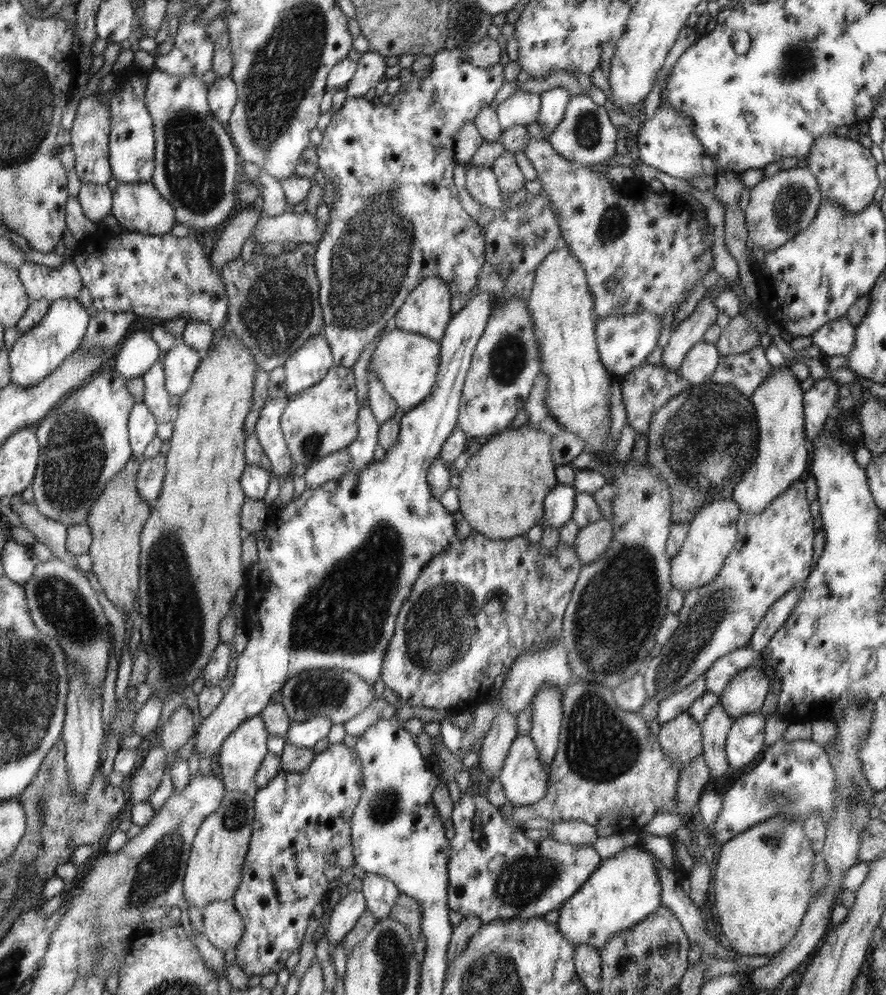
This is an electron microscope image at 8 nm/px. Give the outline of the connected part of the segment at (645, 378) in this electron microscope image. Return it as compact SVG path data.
M645 362L622 377L621 397L627 412L627 420L635 430L636 437L647 434L654 414L664 407L673 396L692 387L694 384L690 384L676 368L665 368L665 365L661 363L652 365Z

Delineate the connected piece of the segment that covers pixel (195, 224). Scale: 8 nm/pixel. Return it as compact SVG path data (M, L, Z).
M154 64L153 69L147 72L145 104L147 110L150 112L150 117L153 120L154 137L155 137L155 169L152 175L151 183L156 185L157 191L161 193L162 198L170 202L170 205L174 206L177 216L177 224L185 224L192 230L206 230L206 228L214 228L222 222L226 222L226 218L230 216L232 208L234 208L234 202L236 202L236 176L238 176L238 170L242 168L240 166L240 153L237 148L234 148L233 138L230 137L227 126L222 125L222 122L218 121L214 117L213 110L210 109L210 104L206 100L206 86L202 82L202 75L190 76L190 77L174 77L160 69L156 69Z

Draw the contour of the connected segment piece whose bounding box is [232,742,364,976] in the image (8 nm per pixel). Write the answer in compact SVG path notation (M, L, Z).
M342 742L329 744L302 772L281 769L266 786L254 792L253 830L242 867L243 877L232 900L245 921L245 934L235 947L236 962L248 976L278 973L284 968L286 958L302 944L314 906L326 900L324 894L328 894L330 882L340 878L340 874L322 872L342 872L355 862L352 858L352 818L361 800L363 779L360 757Z

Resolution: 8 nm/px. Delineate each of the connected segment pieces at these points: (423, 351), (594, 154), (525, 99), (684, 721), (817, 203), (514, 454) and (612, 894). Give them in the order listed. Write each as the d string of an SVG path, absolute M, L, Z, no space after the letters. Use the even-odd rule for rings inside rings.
M395 327L384 331L378 340L369 368L384 384L385 391L397 401L399 410L410 411L424 402L436 386L440 370L441 342L414 332L404 332Z
M582 94L570 98L565 118L558 124L557 130L550 134L548 142L566 160L578 161L585 166L603 167L615 154L618 130L611 124L603 106L597 106L588 95Z
M539 88L523 89L496 106L499 126L506 131L514 125L526 126L538 120L541 94Z
M688 712L660 724L657 739L664 751L672 755L671 760L679 764L680 770L703 754L701 723Z
M808 167L782 168L774 176L765 176L749 191L750 202L745 211L745 224L749 233L747 240L766 250L781 247L806 231L821 210L820 185Z
M524 424L518 429L510 429L511 425L497 435L492 435L482 444L478 453L472 455L467 467L459 473L460 484L457 491L460 501L460 512L466 522L482 536L490 540L513 539L522 537L536 527L544 518L545 496L558 484L552 455L553 435L545 430L534 428L532 424Z
M638 845L628 846L610 858L603 858L601 866L590 875L588 882L558 909L555 923L575 948L589 944L602 950L610 939L641 923L661 906L662 884L658 867L660 861L656 856Z

